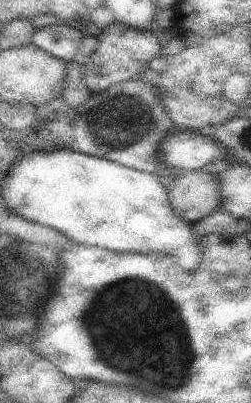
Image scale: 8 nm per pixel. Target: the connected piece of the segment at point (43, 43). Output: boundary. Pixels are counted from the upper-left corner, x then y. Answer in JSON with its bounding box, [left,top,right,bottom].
[32,24,86,64]

